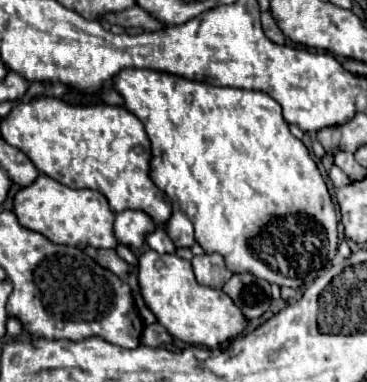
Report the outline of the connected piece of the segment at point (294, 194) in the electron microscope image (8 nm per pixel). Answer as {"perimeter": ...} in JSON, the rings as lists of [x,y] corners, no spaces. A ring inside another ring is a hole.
{"perimeter":[[[123,69],[121,73],[117,73],[113,77],[113,87],[117,93],[121,93],[123,101],[125,101],[125,109],[131,111],[143,125],[147,131],[147,137],[151,141],[151,179],[153,183],[167,193],[167,197],[177,203],[181,207],[181,211],[193,221],[195,225],[195,241],[203,247],[205,253],[221,253],[225,257],[227,267],[233,273],[243,273],[243,271],[251,271],[255,277],[265,279],[269,283],[277,283],[281,287],[303,287],[313,283],[313,279],[317,279],[317,273],[335,257],[337,253],[337,217],[335,217],[335,209],[333,209],[333,201],[329,195],[329,189],[315,165],[315,161],[311,161],[311,155],[307,151],[307,147],[293,137],[293,133],[289,131],[289,123],[283,119],[281,115],[281,105],[269,97],[267,93],[259,93],[259,91],[245,91],[245,89],[231,89],[231,87],[215,87],[209,83],[197,83],[197,81],[189,81],[185,77],[179,75],[171,75],[171,73],[161,73],[161,71],[151,71],[151,69]],[[309,251],[325,251],[325,253],[317,253],[317,261],[313,261],[313,265],[309,265]]]}

